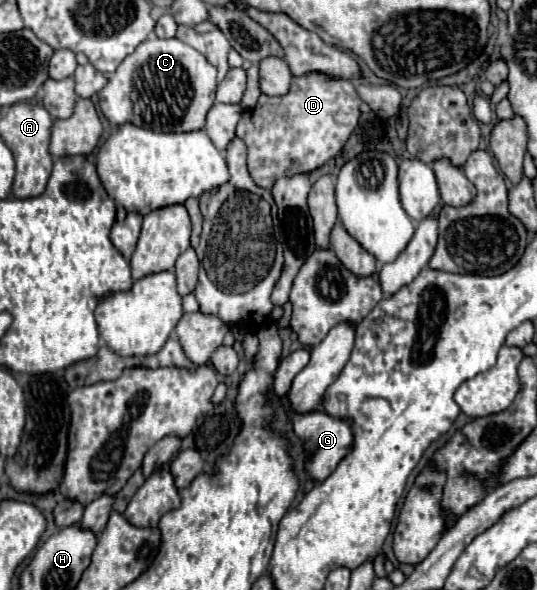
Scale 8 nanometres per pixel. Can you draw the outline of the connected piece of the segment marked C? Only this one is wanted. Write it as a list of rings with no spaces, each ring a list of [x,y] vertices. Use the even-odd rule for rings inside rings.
[[[148,37],[122,61],[108,85],[100,93],[104,117],[120,127],[132,123],[156,133],[186,133],[206,125],[206,115],[214,105],[216,69],[194,47],[180,39]]]

